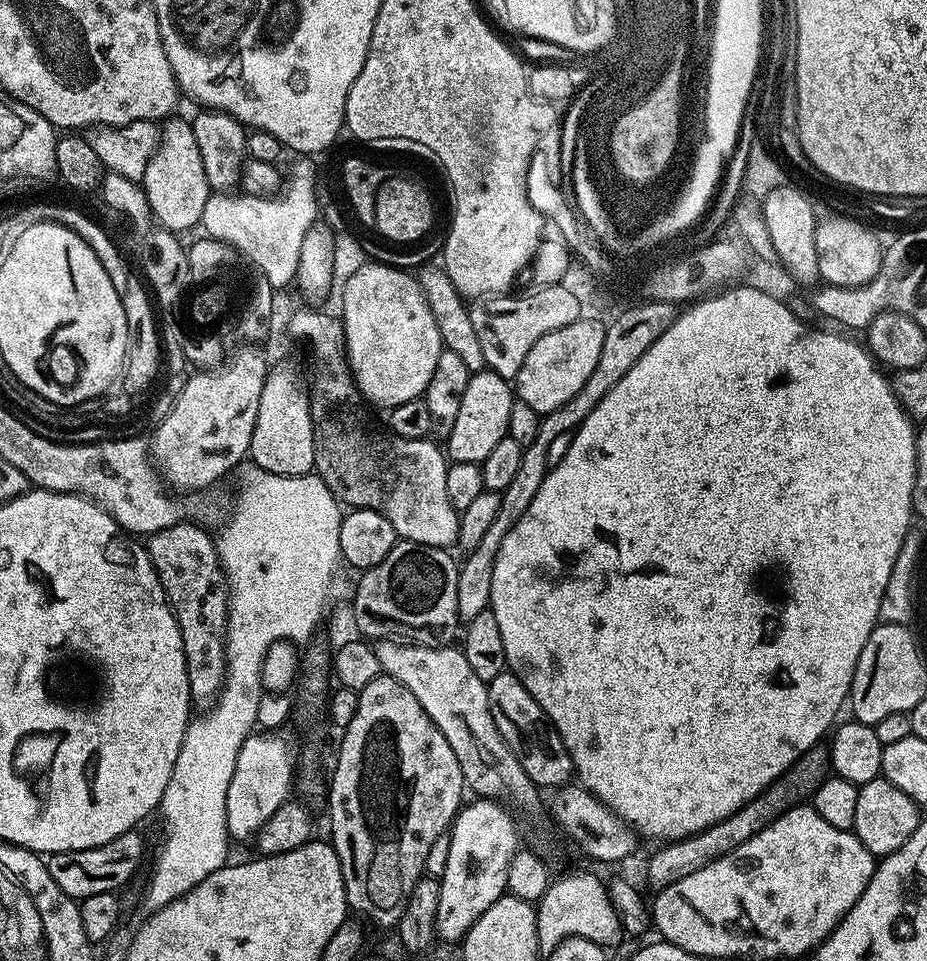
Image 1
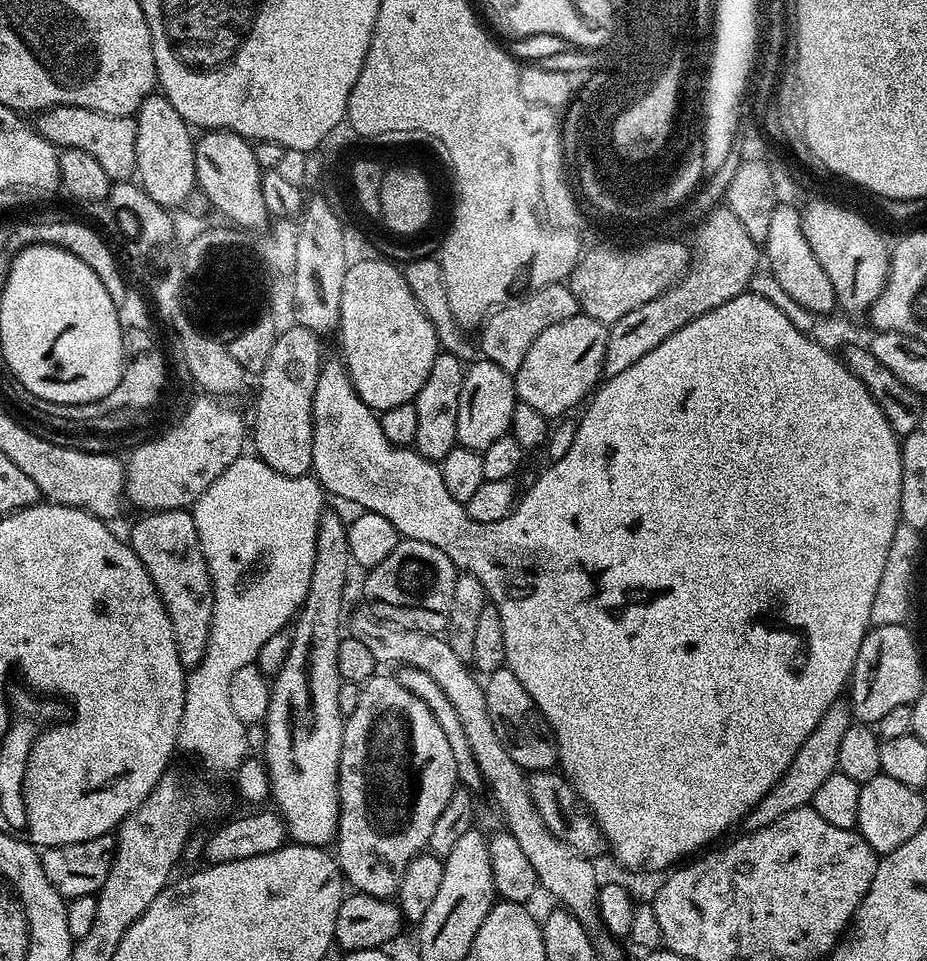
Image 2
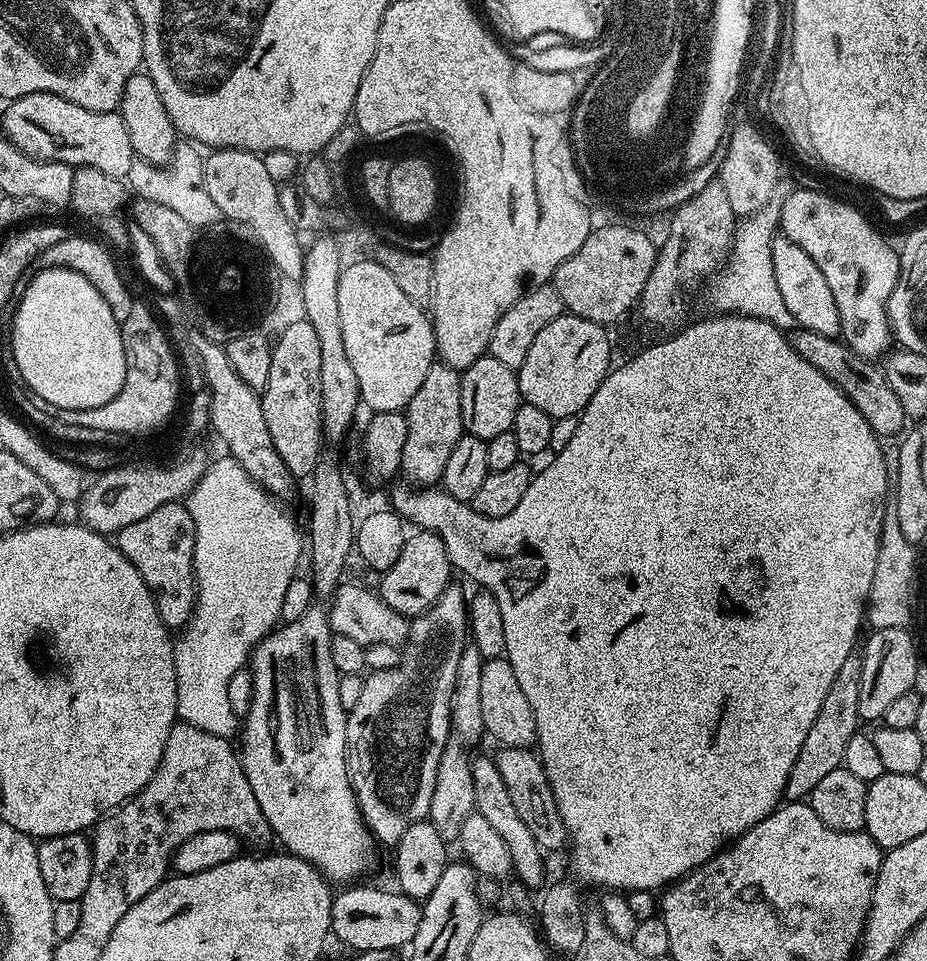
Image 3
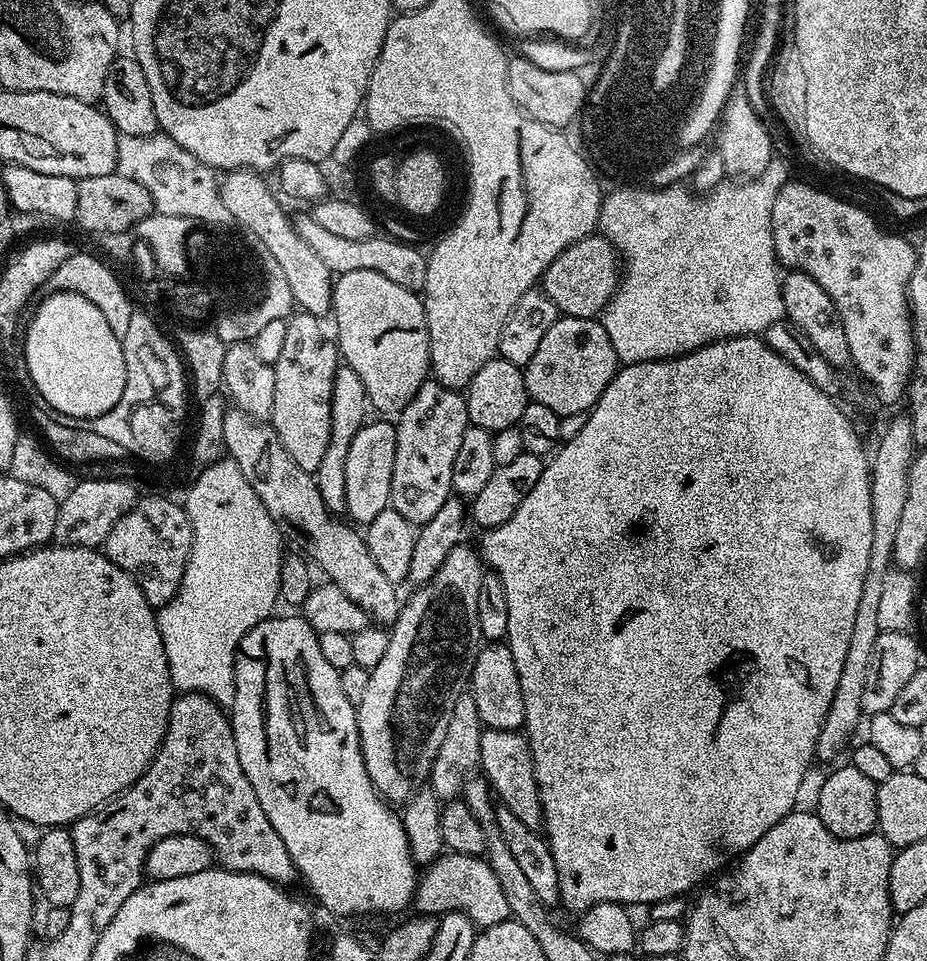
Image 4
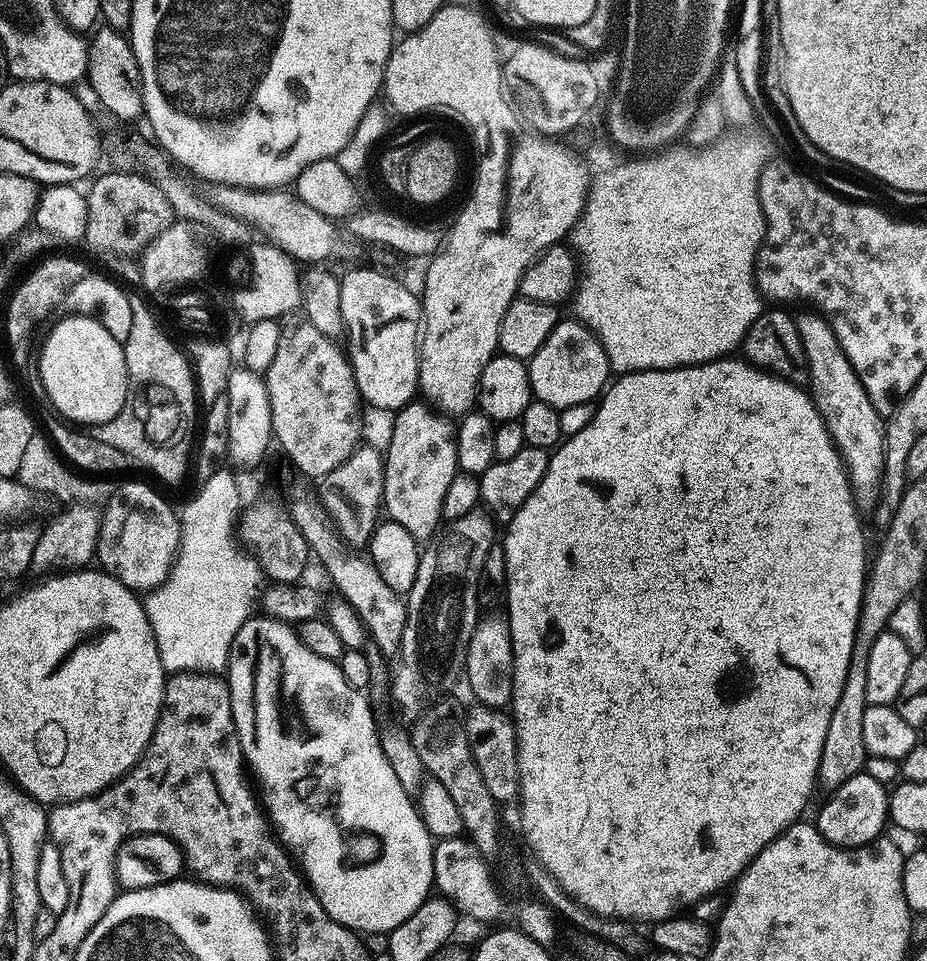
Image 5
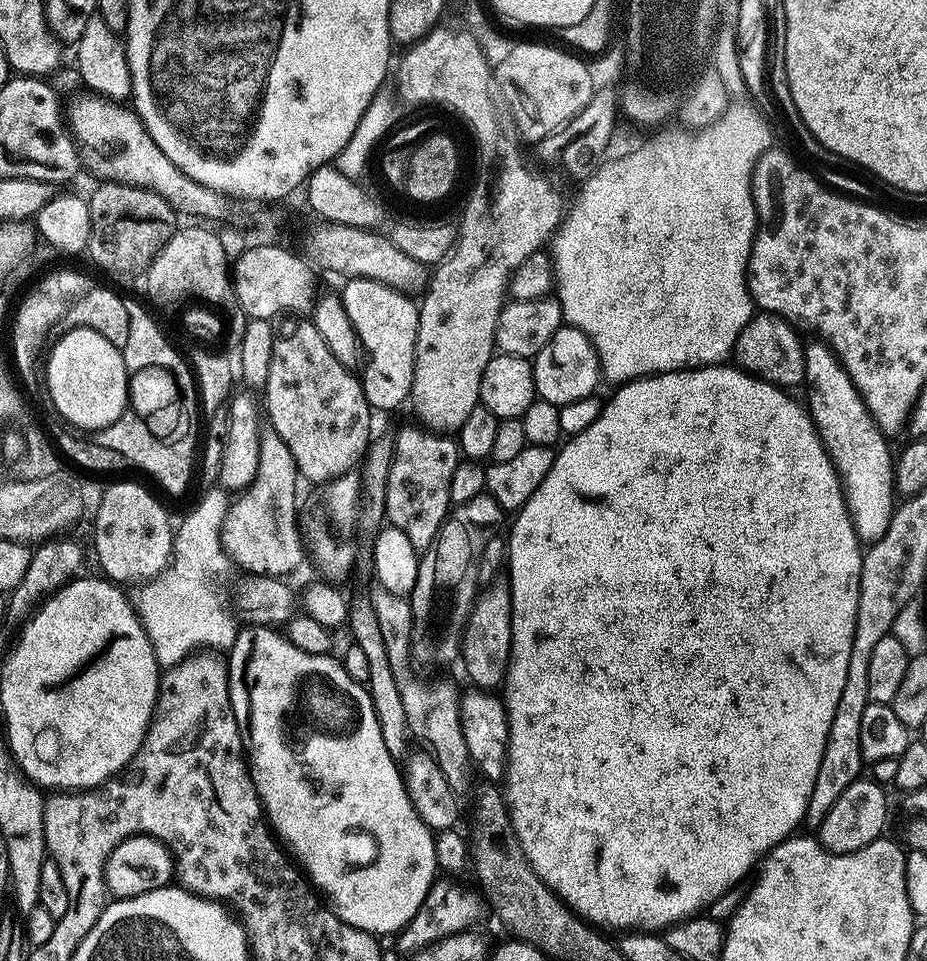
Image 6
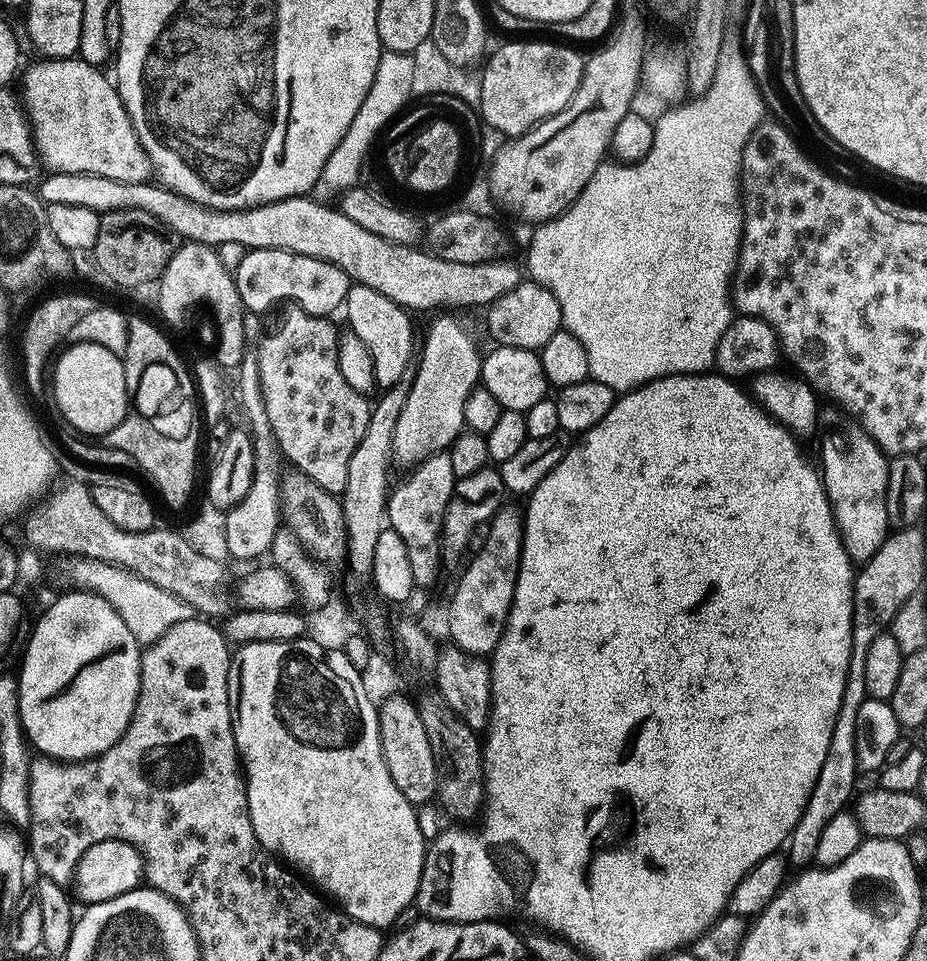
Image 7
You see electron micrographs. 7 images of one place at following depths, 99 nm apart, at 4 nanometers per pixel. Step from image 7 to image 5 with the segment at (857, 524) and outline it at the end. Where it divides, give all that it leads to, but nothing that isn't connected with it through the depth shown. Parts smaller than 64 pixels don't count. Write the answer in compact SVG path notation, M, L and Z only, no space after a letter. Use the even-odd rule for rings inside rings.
M815 310L808 312L796 312L794 319L796 329L802 338L802 346L806 350L808 359L808 370L810 373L810 395L816 409L824 415L824 423L828 425L832 439L836 441L836 446L843 456L848 475L852 481L852 491L861 501L868 500L877 495L880 490L880 478L884 473L884 426L885 417L874 410L874 402L870 402L870 394L862 386L854 366L850 366L850 358L846 358L846 350L842 350L842 342L838 342L838 334L834 334L832 324L827 316Z

